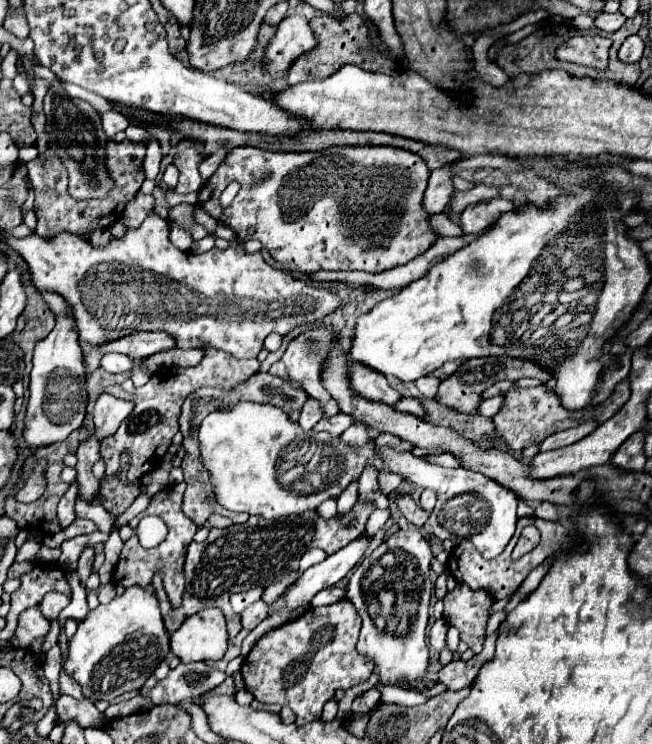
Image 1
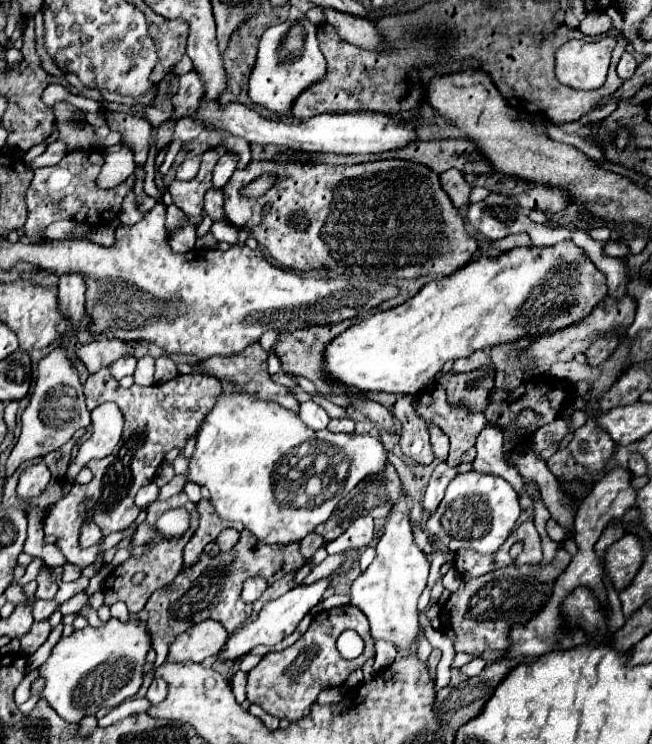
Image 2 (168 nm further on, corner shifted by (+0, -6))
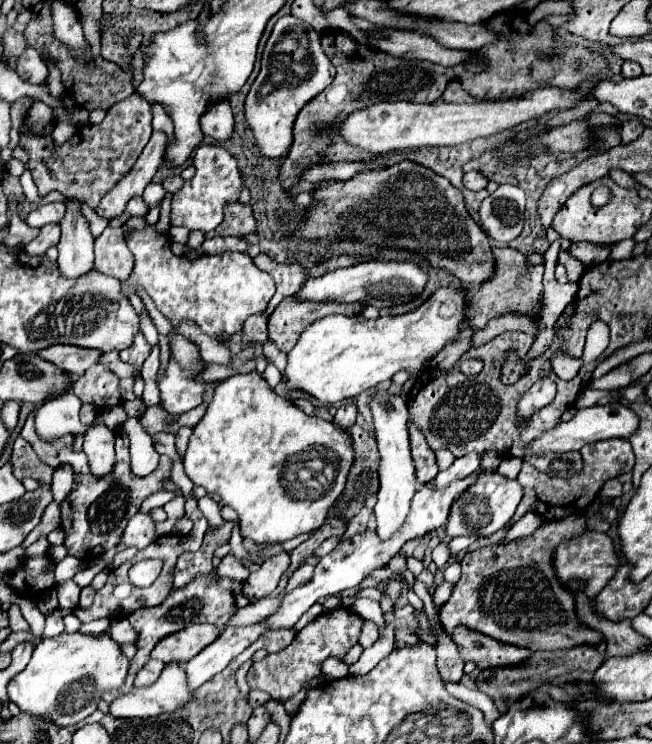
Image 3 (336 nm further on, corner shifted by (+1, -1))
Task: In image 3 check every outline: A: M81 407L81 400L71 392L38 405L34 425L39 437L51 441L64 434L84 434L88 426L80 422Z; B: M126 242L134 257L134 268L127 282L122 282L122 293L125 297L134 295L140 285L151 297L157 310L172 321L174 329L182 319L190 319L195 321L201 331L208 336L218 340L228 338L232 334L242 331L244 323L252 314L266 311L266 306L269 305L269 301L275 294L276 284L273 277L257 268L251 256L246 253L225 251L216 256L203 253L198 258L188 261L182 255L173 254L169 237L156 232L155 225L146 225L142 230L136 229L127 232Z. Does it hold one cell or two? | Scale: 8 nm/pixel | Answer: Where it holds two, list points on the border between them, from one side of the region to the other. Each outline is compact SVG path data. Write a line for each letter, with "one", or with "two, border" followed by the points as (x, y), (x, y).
A: one
B: one

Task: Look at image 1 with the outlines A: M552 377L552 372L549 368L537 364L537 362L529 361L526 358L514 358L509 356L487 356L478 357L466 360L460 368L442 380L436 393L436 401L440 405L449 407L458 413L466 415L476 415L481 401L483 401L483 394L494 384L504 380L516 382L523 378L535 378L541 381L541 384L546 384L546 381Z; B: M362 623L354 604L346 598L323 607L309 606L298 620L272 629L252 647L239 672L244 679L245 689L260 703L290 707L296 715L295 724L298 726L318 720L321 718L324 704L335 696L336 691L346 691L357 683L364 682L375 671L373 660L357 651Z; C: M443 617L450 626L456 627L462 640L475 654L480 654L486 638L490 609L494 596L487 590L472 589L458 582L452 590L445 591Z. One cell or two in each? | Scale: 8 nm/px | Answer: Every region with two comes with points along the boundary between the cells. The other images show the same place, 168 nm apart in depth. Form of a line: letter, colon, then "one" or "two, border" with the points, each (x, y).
A: one
B: one
C: one

